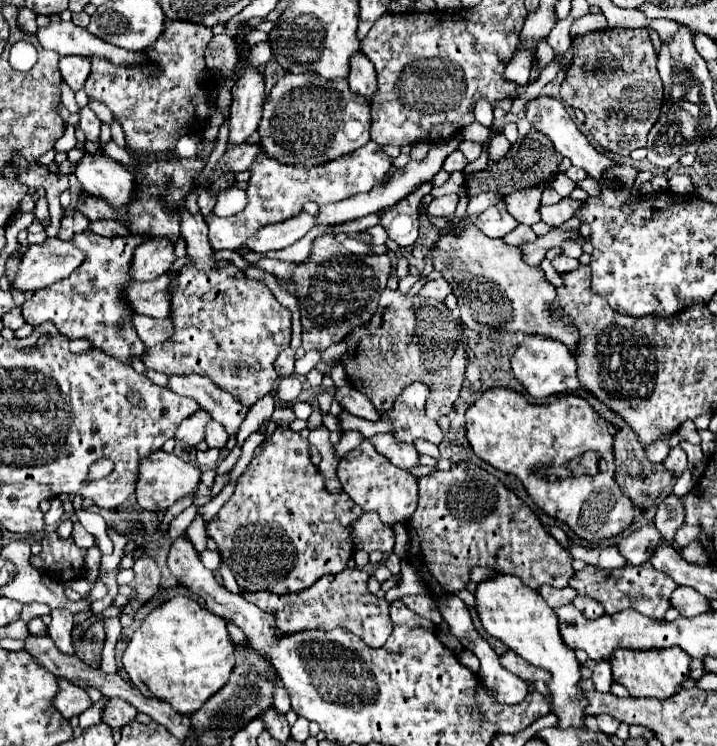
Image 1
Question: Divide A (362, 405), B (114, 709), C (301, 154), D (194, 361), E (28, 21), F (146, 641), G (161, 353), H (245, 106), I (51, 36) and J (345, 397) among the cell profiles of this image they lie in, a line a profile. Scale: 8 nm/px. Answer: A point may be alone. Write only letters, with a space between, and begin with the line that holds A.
A J
B
C
D G
E
F
H
I

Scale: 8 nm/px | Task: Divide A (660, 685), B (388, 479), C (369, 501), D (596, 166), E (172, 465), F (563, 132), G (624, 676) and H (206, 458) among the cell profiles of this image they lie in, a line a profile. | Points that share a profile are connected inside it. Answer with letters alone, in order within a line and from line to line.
A G
B C
D F
E
H

